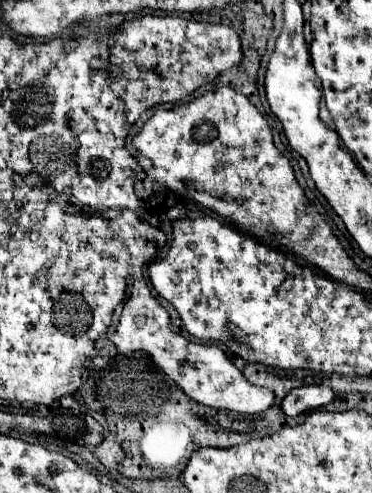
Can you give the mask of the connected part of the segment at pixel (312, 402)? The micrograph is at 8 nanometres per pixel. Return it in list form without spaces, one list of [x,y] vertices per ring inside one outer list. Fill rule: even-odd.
[[[307,385],[307,387],[299,387],[293,389],[281,403],[283,413],[295,417],[313,409],[321,409],[325,405],[329,405],[331,401],[335,401],[335,391],[327,385]]]

